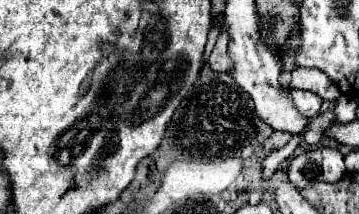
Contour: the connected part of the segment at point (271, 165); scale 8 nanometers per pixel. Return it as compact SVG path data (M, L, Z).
M297 133L297 135L291 137L291 141L289 141L285 147L271 151L271 153L265 157L265 161L263 161L263 179L269 179L275 171L279 171L281 163L291 157L291 153L297 149L297 145L299 145L301 141L303 141L303 135Z

